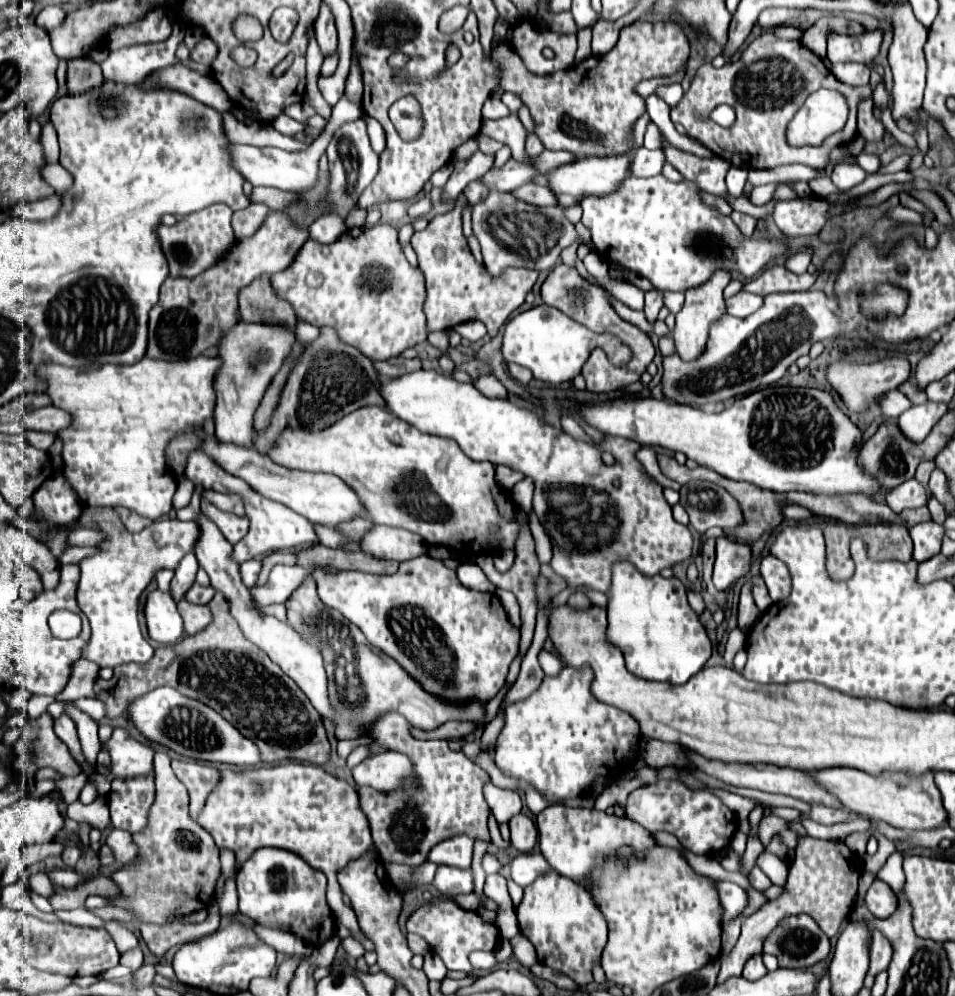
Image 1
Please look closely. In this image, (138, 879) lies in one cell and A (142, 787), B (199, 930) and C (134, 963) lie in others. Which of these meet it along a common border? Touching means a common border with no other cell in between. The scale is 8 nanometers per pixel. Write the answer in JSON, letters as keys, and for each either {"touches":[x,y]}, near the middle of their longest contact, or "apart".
{"A":{"touches":[151,805]},"B":{"touches":[151,922]},"C":"apart"}

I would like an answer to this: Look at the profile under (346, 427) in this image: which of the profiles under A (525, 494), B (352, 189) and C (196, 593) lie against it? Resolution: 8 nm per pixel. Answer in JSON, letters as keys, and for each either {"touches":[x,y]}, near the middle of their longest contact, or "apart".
{"A":{"touches":[516,503]},"B":"apart","C":"apart"}

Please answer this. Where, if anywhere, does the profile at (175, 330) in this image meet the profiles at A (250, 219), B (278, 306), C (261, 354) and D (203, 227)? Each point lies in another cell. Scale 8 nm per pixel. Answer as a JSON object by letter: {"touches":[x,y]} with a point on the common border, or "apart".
{"A":{"touches":[256,230]},"B":{"touches":[243,288]},"C":{"touches":[227,332]},"D":{"touches":[205,269]}}

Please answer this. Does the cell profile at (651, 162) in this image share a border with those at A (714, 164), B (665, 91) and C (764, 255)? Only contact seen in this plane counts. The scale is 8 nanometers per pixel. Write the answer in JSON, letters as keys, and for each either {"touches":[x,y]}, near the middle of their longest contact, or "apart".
{"A":{"touches":[664,153]},"B":"apart","C":{"touches":[645,177]}}

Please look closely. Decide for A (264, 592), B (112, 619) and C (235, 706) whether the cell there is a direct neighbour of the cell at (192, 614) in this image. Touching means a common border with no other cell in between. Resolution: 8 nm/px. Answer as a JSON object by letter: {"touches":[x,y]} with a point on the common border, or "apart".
{"A":"apart","B":"apart","C":{"touches":[207,625]}}

